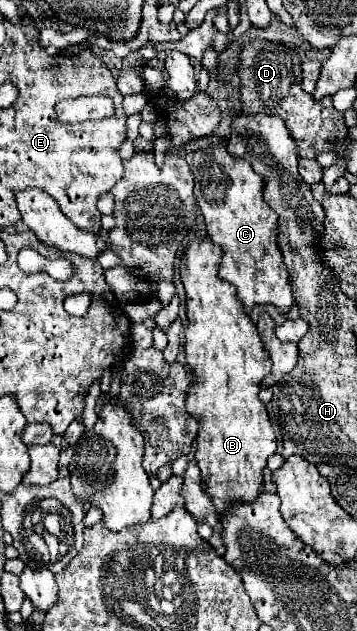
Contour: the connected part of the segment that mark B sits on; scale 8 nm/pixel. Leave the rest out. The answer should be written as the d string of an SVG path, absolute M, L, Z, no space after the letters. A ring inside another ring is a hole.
M193 240L183 258L181 258L181 280L187 292L187 328L185 328L185 354L191 368L193 382L187 392L187 412L199 422L197 432L197 466L207 482L207 490L213 496L215 508L221 514L229 504L243 500L251 502L263 490L263 470L267 458L275 452L275 432L265 410L265 404L259 400L259 390L263 378L271 372L269 352L257 336L257 326L245 314L243 304L237 298L233 284L217 276L221 262L221 248L207 240Z

